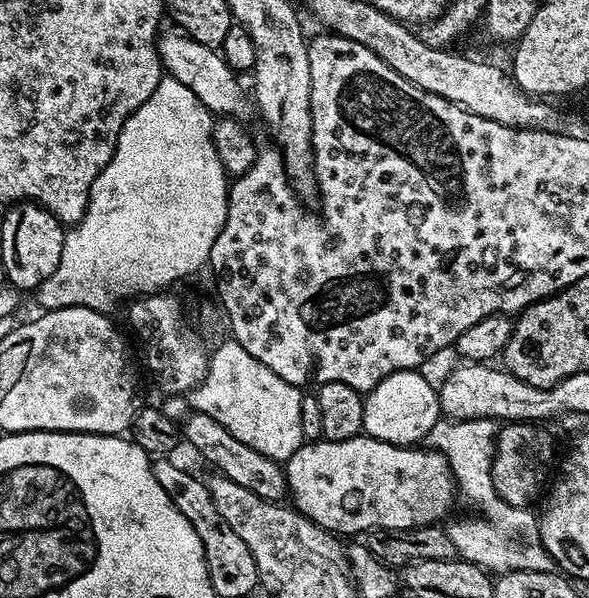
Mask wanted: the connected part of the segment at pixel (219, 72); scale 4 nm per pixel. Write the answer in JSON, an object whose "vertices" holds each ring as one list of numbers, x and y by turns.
{"vertices":[[176,33,163,34,158,40,158,56,163,70,200,98,211,114,233,117,243,123,249,122,248,119,256,113,253,98,247,90,244,91,237,72,226,62,225,56,185,34]]}

